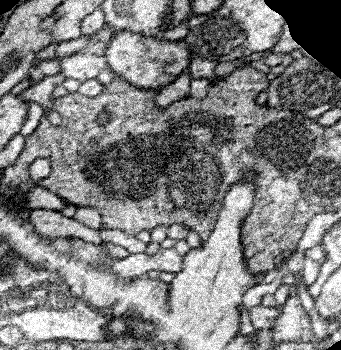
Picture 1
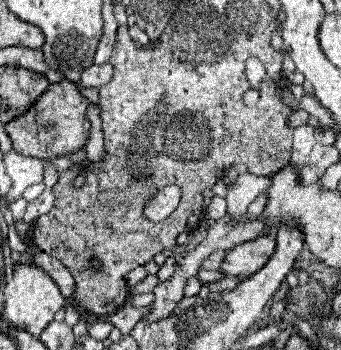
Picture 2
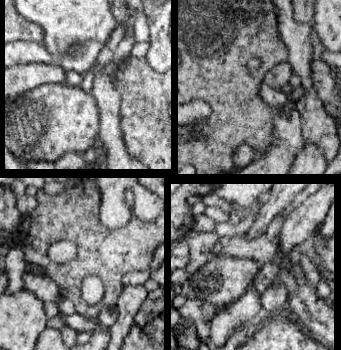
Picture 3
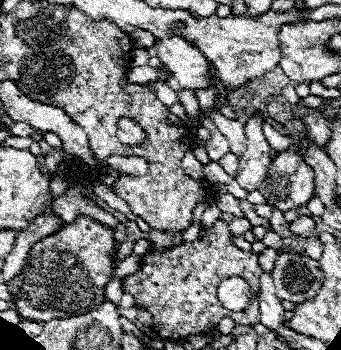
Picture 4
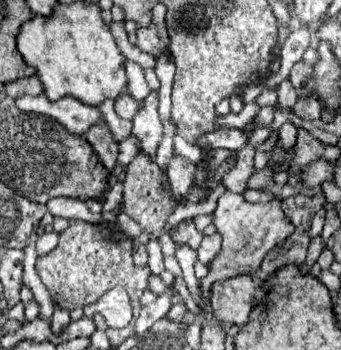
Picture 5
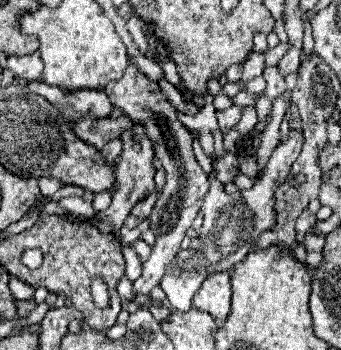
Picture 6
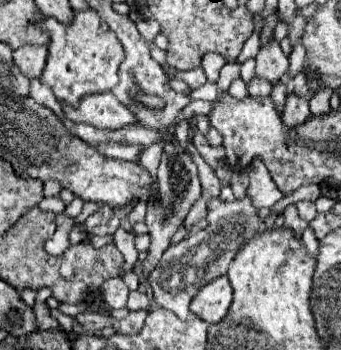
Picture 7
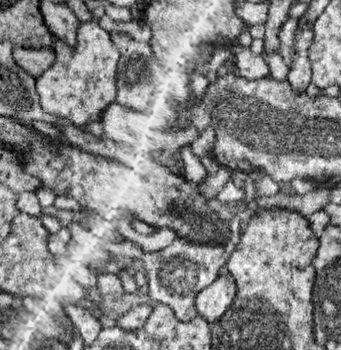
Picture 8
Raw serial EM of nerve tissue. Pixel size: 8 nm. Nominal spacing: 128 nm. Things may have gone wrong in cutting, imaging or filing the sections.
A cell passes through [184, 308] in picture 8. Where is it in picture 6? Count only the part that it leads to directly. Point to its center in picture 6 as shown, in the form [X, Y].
[232, 223]

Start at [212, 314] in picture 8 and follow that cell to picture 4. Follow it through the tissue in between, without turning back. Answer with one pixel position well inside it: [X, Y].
[289, 185]

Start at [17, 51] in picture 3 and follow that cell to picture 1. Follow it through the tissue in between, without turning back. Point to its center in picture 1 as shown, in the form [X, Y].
[181, 0]

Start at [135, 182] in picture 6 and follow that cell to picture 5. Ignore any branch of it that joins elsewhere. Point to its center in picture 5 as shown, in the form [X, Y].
[147, 129]

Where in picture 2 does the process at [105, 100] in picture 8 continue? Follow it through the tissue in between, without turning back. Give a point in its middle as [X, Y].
[61, 0]

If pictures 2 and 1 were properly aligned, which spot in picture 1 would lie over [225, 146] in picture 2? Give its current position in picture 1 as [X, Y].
[206, 220]

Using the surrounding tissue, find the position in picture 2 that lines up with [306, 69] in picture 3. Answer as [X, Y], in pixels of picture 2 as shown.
[299, 70]

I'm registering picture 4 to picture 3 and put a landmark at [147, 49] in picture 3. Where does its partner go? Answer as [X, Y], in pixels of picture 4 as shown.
[53, 139]

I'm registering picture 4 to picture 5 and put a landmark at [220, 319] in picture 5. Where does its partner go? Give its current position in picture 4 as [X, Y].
[302, 213]

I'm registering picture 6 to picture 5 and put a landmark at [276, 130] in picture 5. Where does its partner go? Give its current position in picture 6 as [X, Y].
[270, 122]

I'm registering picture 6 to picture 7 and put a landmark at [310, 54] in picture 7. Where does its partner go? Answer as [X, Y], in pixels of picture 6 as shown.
[310, 54]

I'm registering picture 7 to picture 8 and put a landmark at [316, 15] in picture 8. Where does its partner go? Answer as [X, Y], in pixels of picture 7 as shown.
[312, 21]

